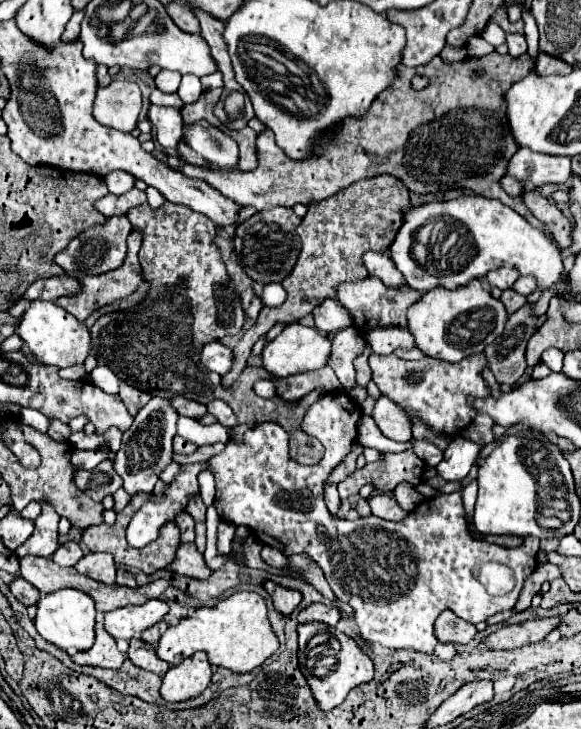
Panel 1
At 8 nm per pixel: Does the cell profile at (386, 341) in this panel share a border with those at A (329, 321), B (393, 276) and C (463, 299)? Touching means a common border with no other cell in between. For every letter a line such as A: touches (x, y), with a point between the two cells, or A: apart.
A: apart
B: apart
C: touches (412, 336)

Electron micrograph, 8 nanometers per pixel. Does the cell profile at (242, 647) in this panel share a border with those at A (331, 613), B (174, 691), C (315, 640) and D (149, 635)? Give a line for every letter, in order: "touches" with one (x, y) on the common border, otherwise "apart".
A: apart
B: touches (194, 654)
C: apart
D: touches (161, 635)

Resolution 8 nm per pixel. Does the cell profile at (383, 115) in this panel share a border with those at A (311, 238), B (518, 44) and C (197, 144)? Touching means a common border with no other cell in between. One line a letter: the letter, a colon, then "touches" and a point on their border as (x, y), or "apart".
A: touches (361, 179)
B: touches (516, 57)
C: touches (222, 169)

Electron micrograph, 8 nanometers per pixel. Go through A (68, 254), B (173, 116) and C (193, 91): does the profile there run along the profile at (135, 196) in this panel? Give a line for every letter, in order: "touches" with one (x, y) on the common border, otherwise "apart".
A: touches (115, 215)
B: apart
C: apart

